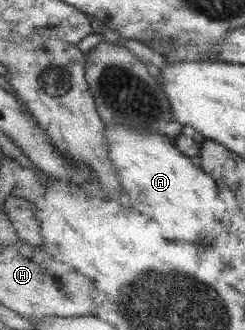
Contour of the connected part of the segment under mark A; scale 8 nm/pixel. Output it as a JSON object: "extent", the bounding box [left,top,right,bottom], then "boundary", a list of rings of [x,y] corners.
{"extent":[104,123,224,251],"boundary":[[[106,123],[104,134],[110,146],[110,158],[119,169],[122,188],[131,198],[134,209],[139,209],[144,215],[164,226],[163,236],[166,239],[194,243],[199,246],[200,242],[208,239],[210,240],[208,251],[214,249],[216,243],[220,243],[220,238],[206,238],[216,237],[222,225],[222,215],[224,215],[224,201],[220,199],[220,191],[214,177],[204,172],[201,167],[196,167],[191,157],[181,152],[180,148],[176,147],[176,143],[162,133],[142,131],[142,129],[132,131],[128,127],[116,127]]]}

